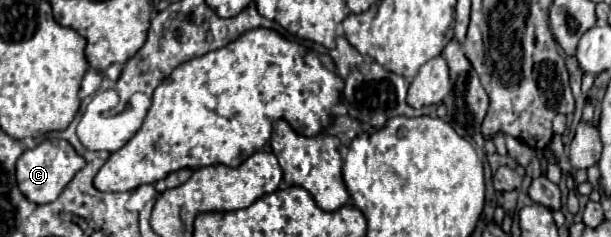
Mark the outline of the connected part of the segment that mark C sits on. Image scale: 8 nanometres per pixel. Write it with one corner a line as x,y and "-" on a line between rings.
60,138
54,140
44,140
42,144
38,144
32,150
26,150
18,162
16,162
16,182
20,192
32,202
32,204
48,204
54,202
62,190
66,188
66,184
74,178
74,174
78,170
84,168
84,158
78,156
74,152
74,148

